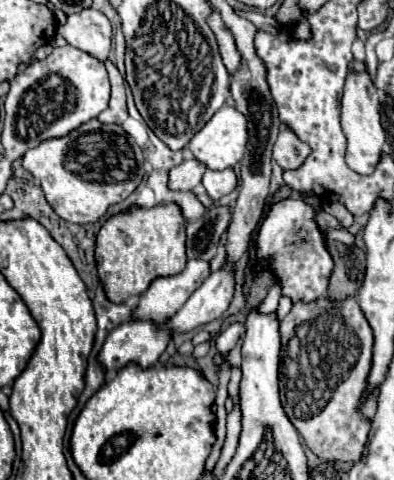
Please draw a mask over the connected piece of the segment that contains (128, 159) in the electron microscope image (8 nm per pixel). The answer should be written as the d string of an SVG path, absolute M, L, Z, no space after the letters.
M89 120L77 130L73 130L69 136L53 138L41 142L37 148L31 148L23 156L23 168L33 174L33 178L43 188L47 202L51 208L67 222L75 224L91 224L97 222L111 204L117 204L125 200L143 180L145 176L145 158L137 142L117 124L101 124L99 120Z

